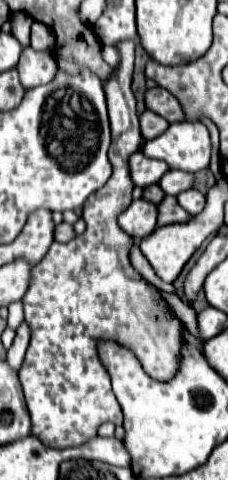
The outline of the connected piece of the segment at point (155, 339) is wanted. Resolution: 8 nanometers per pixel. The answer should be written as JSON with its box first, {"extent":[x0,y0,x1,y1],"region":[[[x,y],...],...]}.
{"extent":[19,43,183,447],"region":[[[119,43],[121,63],[113,71],[111,79],[105,83],[107,107],[109,107],[109,121],[111,121],[111,149],[109,161],[113,165],[111,179],[95,191],[83,205],[83,219],[87,223],[85,233],[71,243],[53,243],[47,255],[33,267],[31,285],[23,297],[25,309],[25,323],[31,329],[31,343],[27,347],[25,361],[19,369],[19,379],[25,389],[25,401],[31,413],[33,435],[37,435],[47,447],[73,447],[83,445],[89,439],[97,437],[97,429],[111,421],[115,425],[123,425],[123,413],[119,403],[111,391],[111,379],[105,371],[105,365],[99,359],[97,347],[101,341],[113,341],[125,349],[131,349],[139,363],[143,365],[145,373],[157,381],[169,381],[177,373],[181,365],[181,347],[183,347],[183,323],[177,315],[169,309],[169,303],[163,299],[161,291],[147,283],[131,265],[129,253],[135,245],[133,237],[121,231],[117,217],[129,203],[133,201],[133,181],[129,175],[129,155],[141,149],[141,129],[137,117],[137,101],[131,93],[131,67],[133,67],[133,51],[135,43]]]}

